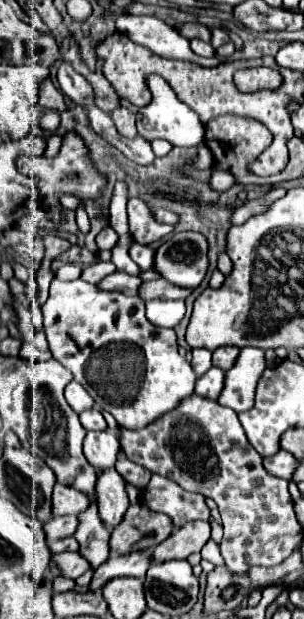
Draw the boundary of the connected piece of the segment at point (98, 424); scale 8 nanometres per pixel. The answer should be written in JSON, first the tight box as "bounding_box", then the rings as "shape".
{"bounding_box":[79,409,107,431],"shape":[[[89,409],[89,411],[83,411],[79,415],[81,419],[81,425],[87,429],[87,431],[105,431],[107,429],[107,423],[103,419],[103,415],[99,413],[99,409]]]}

